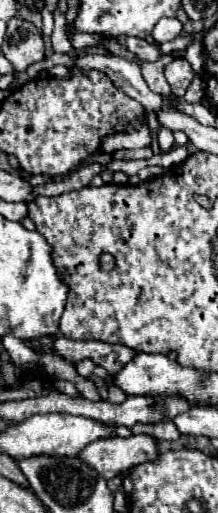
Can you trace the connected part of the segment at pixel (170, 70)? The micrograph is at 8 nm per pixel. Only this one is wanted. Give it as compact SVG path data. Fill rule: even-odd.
M175 58L171 64L165 66L165 78L171 86L171 92L179 98L185 96L185 90L189 88L193 76L195 76L195 72L185 58Z

